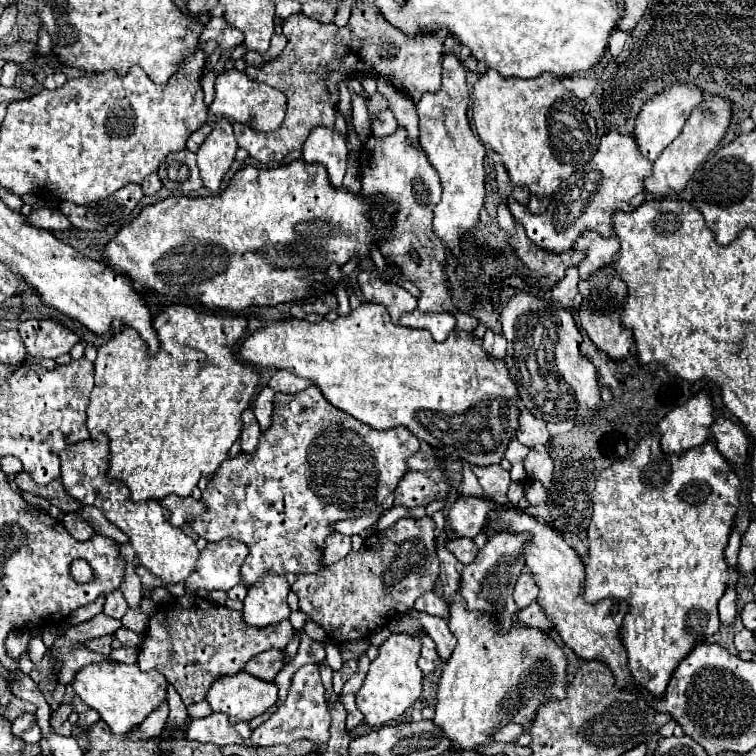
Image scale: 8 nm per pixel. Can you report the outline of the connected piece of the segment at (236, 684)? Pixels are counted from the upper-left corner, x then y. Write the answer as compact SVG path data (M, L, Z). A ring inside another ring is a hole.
M245 671L217 679L207 693L209 707L225 713L233 725L259 717L273 707L275 701L277 685L255 679Z

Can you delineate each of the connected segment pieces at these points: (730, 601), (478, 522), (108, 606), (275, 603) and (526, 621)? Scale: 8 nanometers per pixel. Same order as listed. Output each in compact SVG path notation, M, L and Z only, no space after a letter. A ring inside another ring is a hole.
M727 587L727 591L723 593L723 599L718 602L718 612L721 623L725 627L733 627L735 619L737 619L737 593L735 587Z
M459 497L447 515L447 525L459 537L473 539L483 527L485 517L493 509L493 501L485 497Z
M111 591L107 595L107 601L105 601L105 607L103 607L103 613L105 615L111 615L113 619L121 619L125 613L127 613L127 603L125 603L125 597L121 591Z
M267 575L265 583L253 585L243 601L243 621L247 625L273 625L289 619L291 609L287 605L289 583L285 577Z
M533 601L531 605L527 605L525 609L519 609L517 619L519 619L521 625L525 625L525 627L533 627L533 629L539 629L541 633L551 631L551 621L549 621L549 619L545 617L545 613L539 609L537 601Z

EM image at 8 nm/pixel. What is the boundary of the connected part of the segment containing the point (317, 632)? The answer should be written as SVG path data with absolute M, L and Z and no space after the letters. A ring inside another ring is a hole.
M308 618L305 623L304 631L310 638L315 641L323 642L326 640L327 633L325 633L324 629L317 625L317 623L315 623L310 618Z

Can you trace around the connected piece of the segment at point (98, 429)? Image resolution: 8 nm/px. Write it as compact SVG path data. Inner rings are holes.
M167 307L153 319L161 347L155 357L147 353L147 343L135 329L123 329L97 349L95 387L87 409L87 429L91 441L99 435L109 439L107 477L121 481L131 491L131 501L163 499L171 493L187 497L201 477L211 477L227 457L231 445L241 435L241 413L251 407L259 375L233 355L233 345L243 337L247 321L199 313L191 307Z

